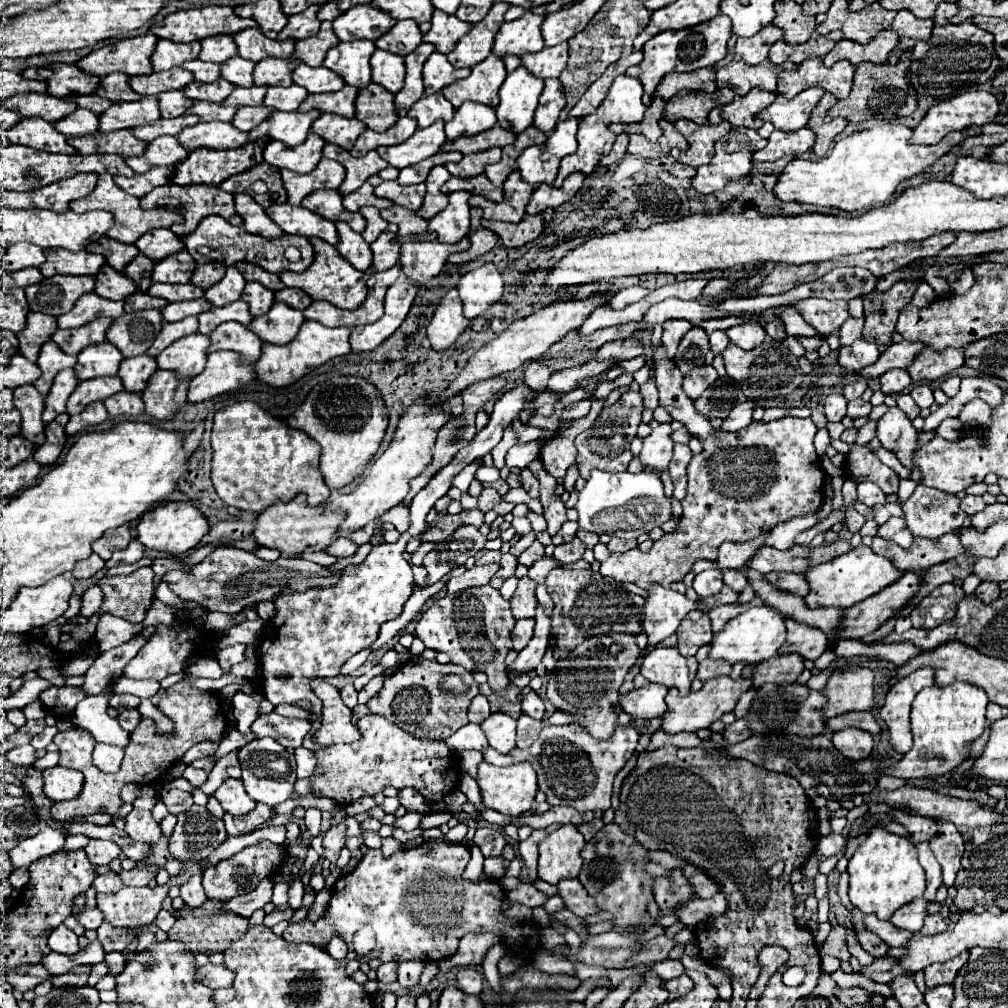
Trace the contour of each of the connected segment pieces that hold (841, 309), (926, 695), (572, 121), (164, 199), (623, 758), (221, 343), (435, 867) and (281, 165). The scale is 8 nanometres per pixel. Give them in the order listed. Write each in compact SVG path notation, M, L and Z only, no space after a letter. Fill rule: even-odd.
M802 299L794 303L794 309L804 317L804 321L814 327L822 337L828 337L830 333L838 331L846 319L850 319L848 313L848 301L828 301L828 299Z
M952 683L946 687L932 685L922 689L916 695L910 713L914 735L912 749L902 757L902 761L896 767L884 767L878 771L878 775L886 773L904 779L920 779L940 777L942 773L952 771L964 761L968 753L968 743L978 739L986 729L986 705L986 691L970 683Z
M568 117L566 121L560 121L556 125L556 129L548 135L546 143L524 149L516 159L522 179L530 185L552 183L556 179L560 159L564 155L576 153L578 147L576 131L578 131L578 119Z
M170 183L166 187L156 187L148 195L144 195L140 199L140 205L142 205L142 209L154 209L158 205L158 207L166 207L166 209L178 211L184 217L184 223L182 225L174 225L174 233L176 235L188 235L188 233L192 233L198 227L198 223L204 217L208 217L208 215L220 215L220 217L224 217L232 225L242 225L242 217L234 209L234 195L222 191L220 187L210 187L210 185L178 187L178 185Z
M578 723L560 725L560 727L544 727L540 737L528 749L514 749L508 755L494 751L492 747L484 751L484 759L492 765L512 765L516 761L530 761L536 775L540 791L546 793L546 801L550 805L570 805L578 811L606 811L612 799L612 781L616 773L626 765L626 761L634 755L638 739L638 727L618 725L614 735L606 741L596 741L590 737L586 729Z
M228 321L218 325L210 333L212 345L208 351L218 351L218 349L230 349L240 353L248 363L254 363L260 357L262 349L262 339L250 331L246 325L238 325L238 321Z
M444 839L426 841L412 849L402 849L402 851L392 853L390 857L384 857L382 849L368 849L366 855L356 865L356 869L342 875L334 883L332 899L330 899L322 919L318 919L316 923L308 923L308 921L290 923L290 927L284 931L282 937L290 943L312 943L312 945L326 949L328 941L334 935L338 935L348 943L348 959L360 959L360 961L370 961L374 957L378 957L380 961L408 961L408 959L438 961L438 959L446 959L446 957L454 955L458 949L458 941L466 933L492 931L492 933L502 935L508 953L514 953L514 955L522 957L524 961L530 961L538 953L536 945L540 941L540 927L534 921L516 923L502 915L502 909L508 907L510 903L506 901L506 891L496 881L492 881L488 877L484 877L480 883L464 881L462 873L464 873L464 867L468 861L470 861L470 851L466 845L448 843ZM364 925L370 925L374 929L376 947L368 955L360 957L352 949L352 937Z
M310 133L308 139L298 147L286 147L280 141L270 141L264 149L264 161L278 169L288 169L294 173L310 173L322 159L324 139Z

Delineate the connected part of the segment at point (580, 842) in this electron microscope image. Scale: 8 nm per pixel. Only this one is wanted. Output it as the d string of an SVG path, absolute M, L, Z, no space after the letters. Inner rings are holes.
M562 825L554 833L548 833L544 841L540 841L540 861L538 861L538 877L546 883L556 885L560 879L578 877L582 867L580 849L586 845L584 837L578 833L574 825Z

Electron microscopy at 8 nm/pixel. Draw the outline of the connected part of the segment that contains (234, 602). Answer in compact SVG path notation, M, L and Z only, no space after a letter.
M216 547L202 563L194 565L192 571L168 571L164 577L170 589L184 599L192 599L204 605L208 611L240 613L244 607L276 597L284 587L288 591L308 591L324 589L338 583L340 573L330 571L330 567L316 565L304 559L284 559L262 561L254 553L234 549L234 547Z

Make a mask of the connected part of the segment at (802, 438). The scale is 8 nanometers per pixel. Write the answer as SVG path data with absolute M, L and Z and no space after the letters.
M662 345L652 347L652 361L654 361L654 383L660 391L660 405L672 415L672 419L682 421L690 433L694 433L700 443L704 445L702 453L694 455L688 465L688 495L682 499L684 513L678 519L678 527L672 533L664 533L658 541L654 541L650 551L640 551L638 547L626 553L610 553L610 557L600 565L600 573L604 577L612 577L618 583L636 583L638 587L646 589L652 581L668 587L672 581L682 581L682 577L690 571L696 559L716 559L718 547L722 541L748 541L760 535L762 529L772 529L774 525L788 521L792 517L814 513L822 505L822 487L824 487L824 471L820 467L820 457L814 449L814 435L816 425L808 419L798 417L784 417L778 421L752 421L746 429L738 433L724 433L714 429L706 417L702 417L694 409L694 401L682 391L682 373L662 353Z

